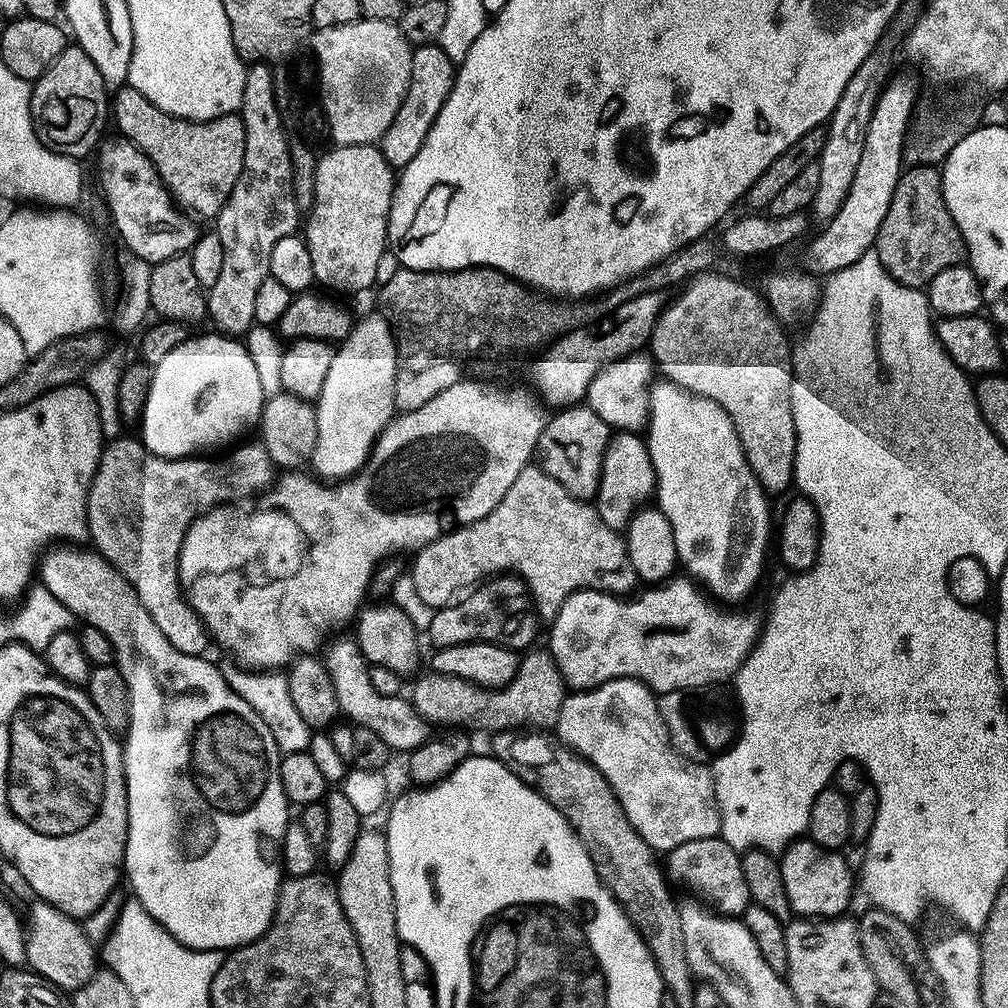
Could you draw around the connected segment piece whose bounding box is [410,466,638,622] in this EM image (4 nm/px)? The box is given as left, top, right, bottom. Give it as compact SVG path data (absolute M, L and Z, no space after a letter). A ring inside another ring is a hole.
M538 466L524 468L486 518L445 532L419 549L414 559L410 564L414 587L432 609L453 603L465 590L497 574L515 574L527 584L537 613L548 622L571 592L593 588L628 594L638 584L625 537L606 526L591 503L571 496Z

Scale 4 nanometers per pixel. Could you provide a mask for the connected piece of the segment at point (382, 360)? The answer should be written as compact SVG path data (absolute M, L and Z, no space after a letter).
M384 314L357 319L348 336L333 351L322 394L314 401L318 438L310 468L319 479L339 482L355 476L367 464L376 439L394 416L396 362L398 353L394 329Z

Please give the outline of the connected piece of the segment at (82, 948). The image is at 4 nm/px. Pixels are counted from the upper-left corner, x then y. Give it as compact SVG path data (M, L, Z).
M36 902L28 916L26 912L26 935L27 967L49 985L75 990L91 982L98 970L98 948L90 942L90 938L86 938L79 919L66 915L52 904Z

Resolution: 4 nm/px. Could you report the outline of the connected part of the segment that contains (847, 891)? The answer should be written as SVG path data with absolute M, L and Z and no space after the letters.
M797 838L784 849L779 857L782 882L786 885L786 898L790 898L793 913L800 918L835 920L843 917L852 904L854 872L848 865L845 853L823 848L810 838Z

